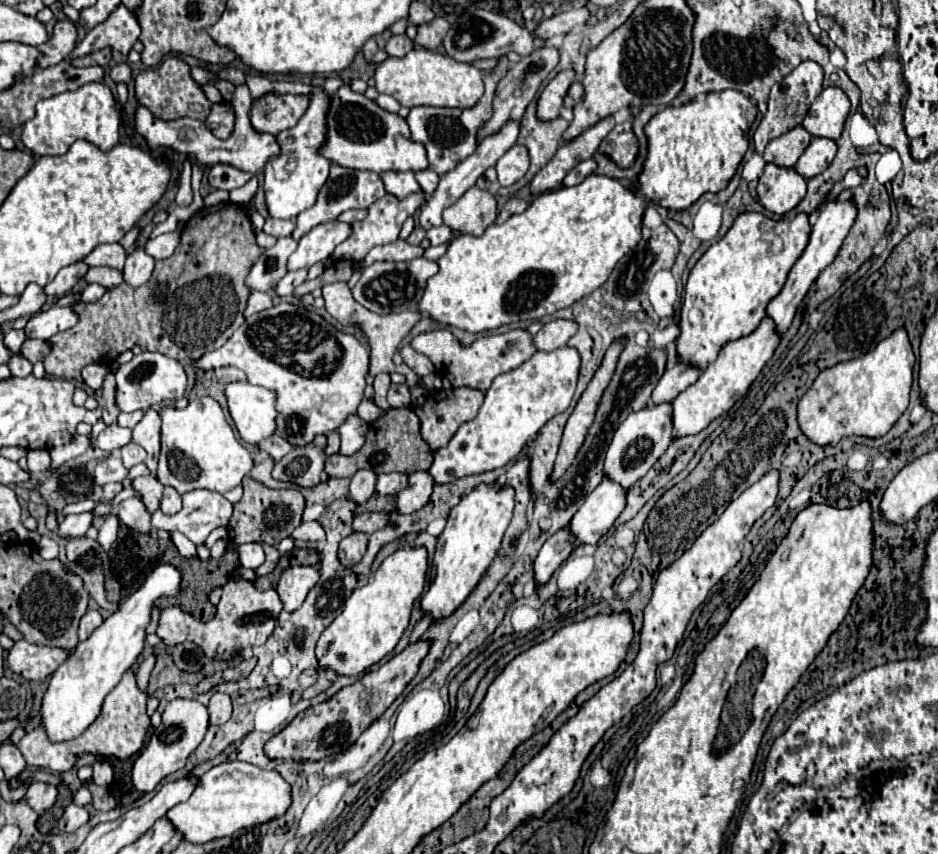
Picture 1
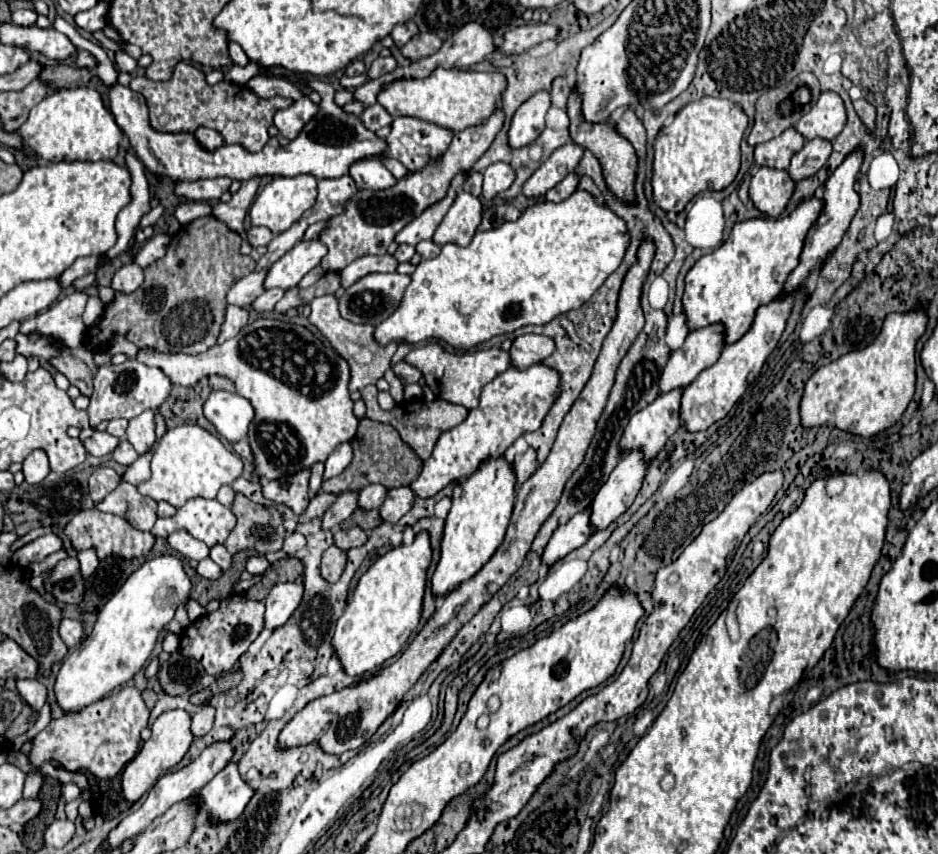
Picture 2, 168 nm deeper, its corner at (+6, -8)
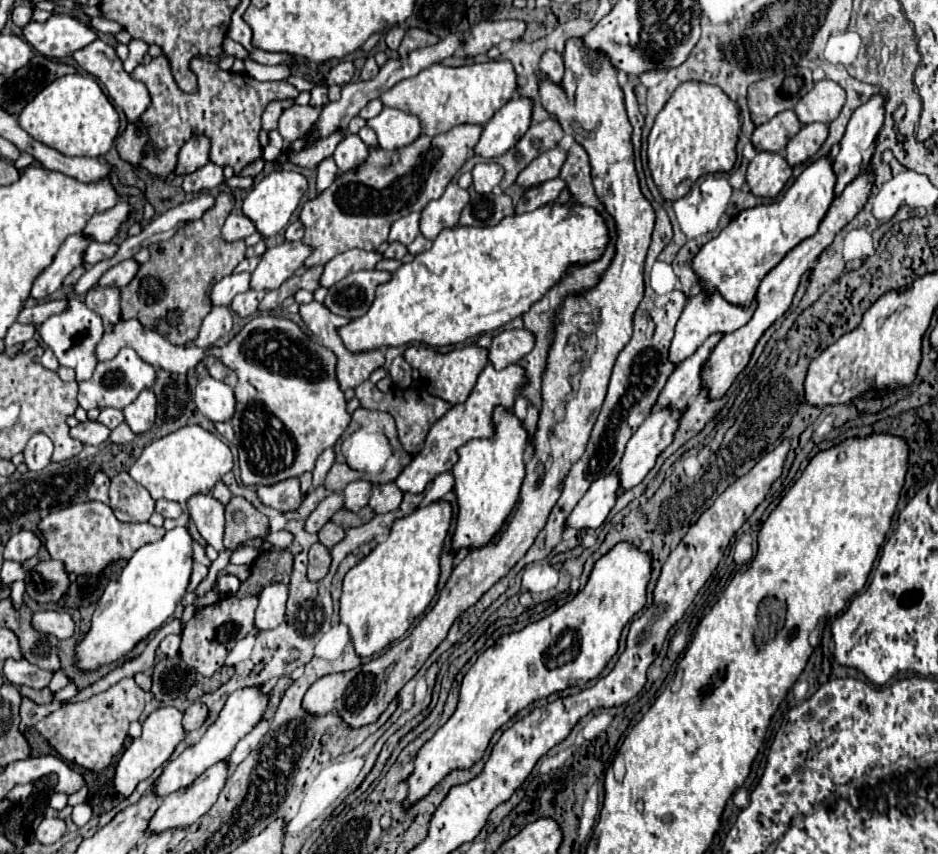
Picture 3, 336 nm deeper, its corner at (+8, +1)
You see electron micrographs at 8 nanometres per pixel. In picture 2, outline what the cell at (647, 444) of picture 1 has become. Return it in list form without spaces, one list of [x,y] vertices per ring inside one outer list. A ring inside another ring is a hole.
[[[683,390],[659,394],[647,408],[637,412],[625,428],[621,448],[625,452],[643,450],[645,460],[653,460],[657,452],[665,446],[667,438],[675,434],[675,430],[681,426],[679,422],[681,394]]]

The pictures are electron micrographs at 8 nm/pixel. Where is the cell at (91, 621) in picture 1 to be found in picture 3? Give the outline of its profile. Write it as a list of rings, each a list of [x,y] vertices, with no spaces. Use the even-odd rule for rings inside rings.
[[[41,611],[33,615],[33,627],[43,633],[51,633],[57,639],[69,639],[75,631],[73,617],[65,611]]]

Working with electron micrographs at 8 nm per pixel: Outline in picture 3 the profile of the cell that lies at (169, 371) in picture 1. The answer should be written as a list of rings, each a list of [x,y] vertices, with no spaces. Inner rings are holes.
[[[125,347],[121,349],[113,359],[109,361],[101,361],[95,371],[93,377],[79,383],[79,405],[89,411],[93,407],[105,409],[105,407],[115,407],[115,409],[125,409],[129,403],[133,403],[141,391],[151,389],[155,385],[157,379],[157,367],[145,363],[137,353],[133,353],[133,349]]]

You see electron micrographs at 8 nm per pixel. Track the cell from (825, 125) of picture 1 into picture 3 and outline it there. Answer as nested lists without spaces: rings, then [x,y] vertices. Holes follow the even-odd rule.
[[[829,79],[815,83],[815,87],[801,97],[795,107],[795,115],[803,125],[809,123],[825,123],[835,121],[845,105],[845,91]]]

